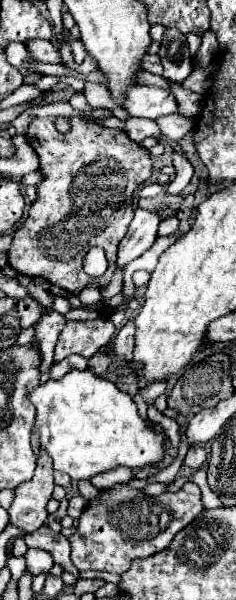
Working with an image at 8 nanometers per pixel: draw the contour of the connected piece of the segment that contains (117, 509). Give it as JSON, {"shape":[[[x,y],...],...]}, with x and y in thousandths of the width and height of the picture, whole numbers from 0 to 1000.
{"shape":[[[784,805],[742,822],[742,845],[691,838],[674,828],[640,828],[597,815],[547,808],[479,808],[428,818],[335,862],[326,885],[292,895],[301,935],[335,952],[470,952],[530,955],[564,932],[657,925],[716,912],[733,895],[792,878],[860,852],[852,818],[826,805]]]}

